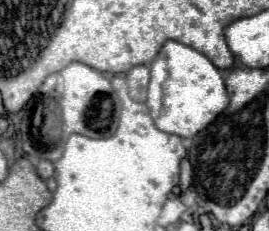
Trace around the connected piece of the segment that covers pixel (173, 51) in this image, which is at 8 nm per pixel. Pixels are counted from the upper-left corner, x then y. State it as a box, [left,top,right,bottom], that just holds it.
[148,40,228,138]

